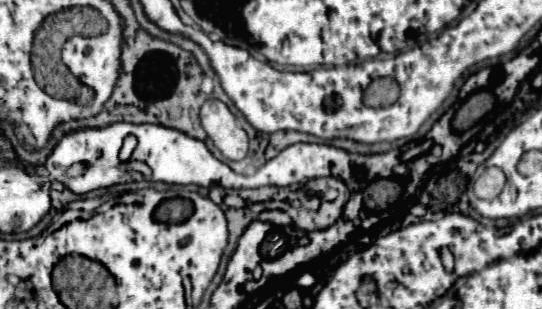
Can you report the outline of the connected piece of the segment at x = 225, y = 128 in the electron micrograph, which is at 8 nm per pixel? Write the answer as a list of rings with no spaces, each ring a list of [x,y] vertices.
[[[208,99],[200,109],[200,121],[212,143],[226,159],[238,161],[246,157],[248,137],[222,101]]]

